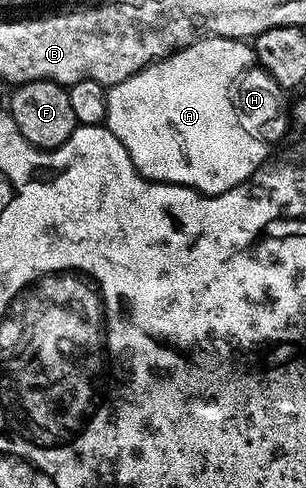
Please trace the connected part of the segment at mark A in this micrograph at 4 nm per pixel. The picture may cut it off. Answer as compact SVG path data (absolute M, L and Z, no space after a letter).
M209 36L206 40L200 40L191 46L172 52L164 60L156 60L153 64L136 72L131 78L112 85L108 89L107 114L103 123L111 130L111 134L115 134L115 138L119 138L119 142L123 142L131 162L142 176L146 176L148 180L157 180L161 184L182 184L188 188L194 188L196 192L214 196L239 186L244 180L251 178L251 174L255 174L255 170L261 167L266 160L270 159L271 153L266 148L261 148L261 144L257 144L257 140L249 140L249 136L245 136L245 132L241 132L241 128L237 128L237 122L233 121L233 112L229 112L229 104L225 104L225 88L229 88L229 80L233 80L233 72L241 72L241 68L245 67L245 56L255 56L252 47L246 41Z

